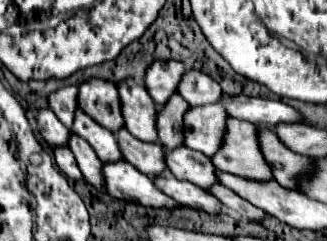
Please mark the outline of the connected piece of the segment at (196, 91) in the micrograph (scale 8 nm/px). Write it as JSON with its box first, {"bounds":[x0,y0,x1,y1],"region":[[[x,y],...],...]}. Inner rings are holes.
{"bounds":[177,70,223,106],"region":[[[185,70],[185,76],[181,78],[181,84],[177,92],[191,104],[191,106],[203,106],[203,104],[215,104],[223,90],[221,86],[207,74],[199,70]]]}

